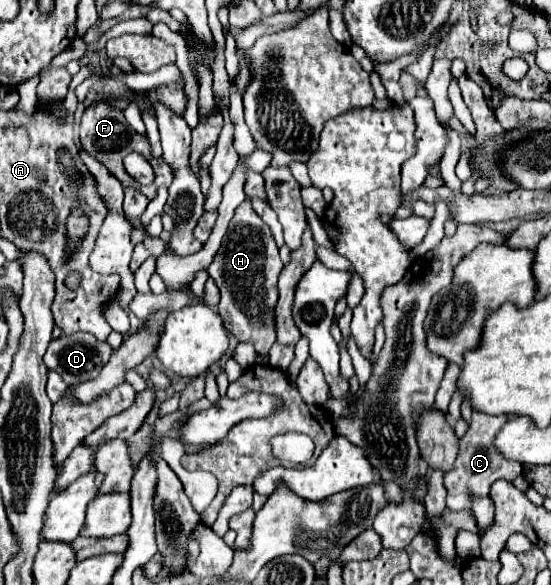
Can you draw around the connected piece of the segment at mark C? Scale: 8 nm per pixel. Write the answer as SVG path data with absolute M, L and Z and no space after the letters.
M473 409L471 425L467 433L459 439L459 457L455 461L455 469L445 475L445 489L447 489L447 507L451 511L461 511L471 507L469 495L487 495L489 485L497 479L513 481L521 473L521 465L517 461L507 461L499 449L495 447L495 437L501 427L509 421L509 415L485 415Z

